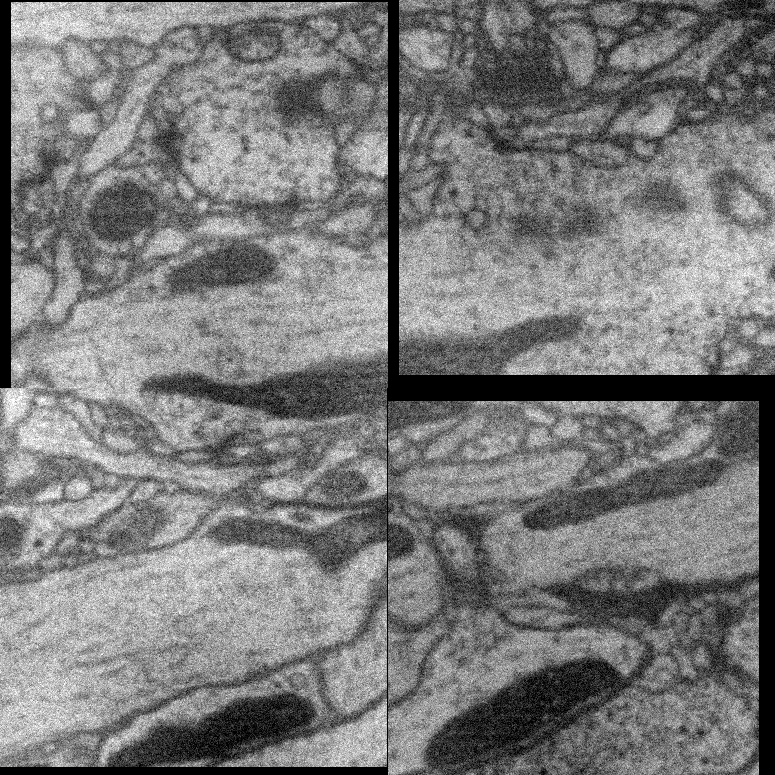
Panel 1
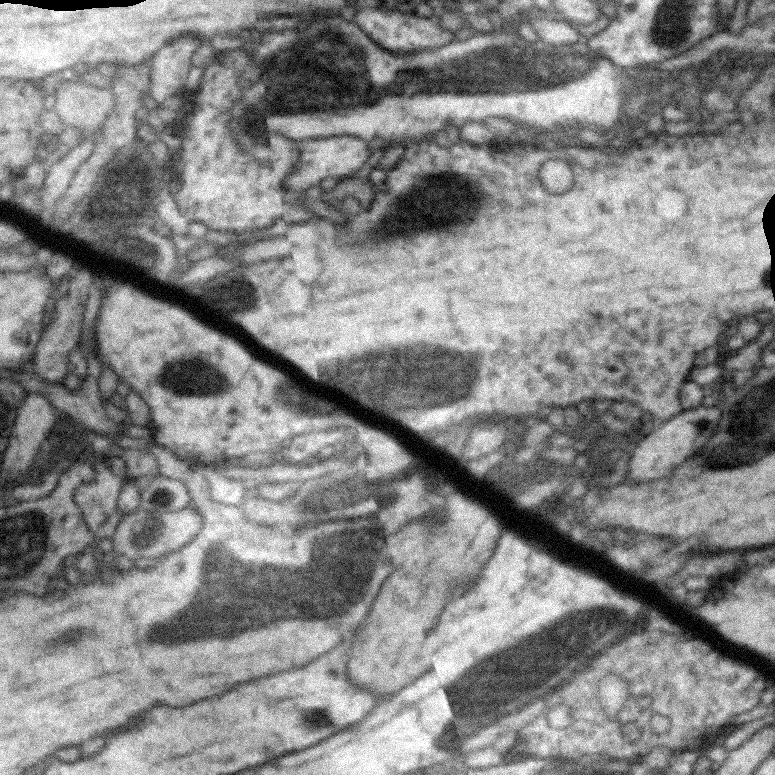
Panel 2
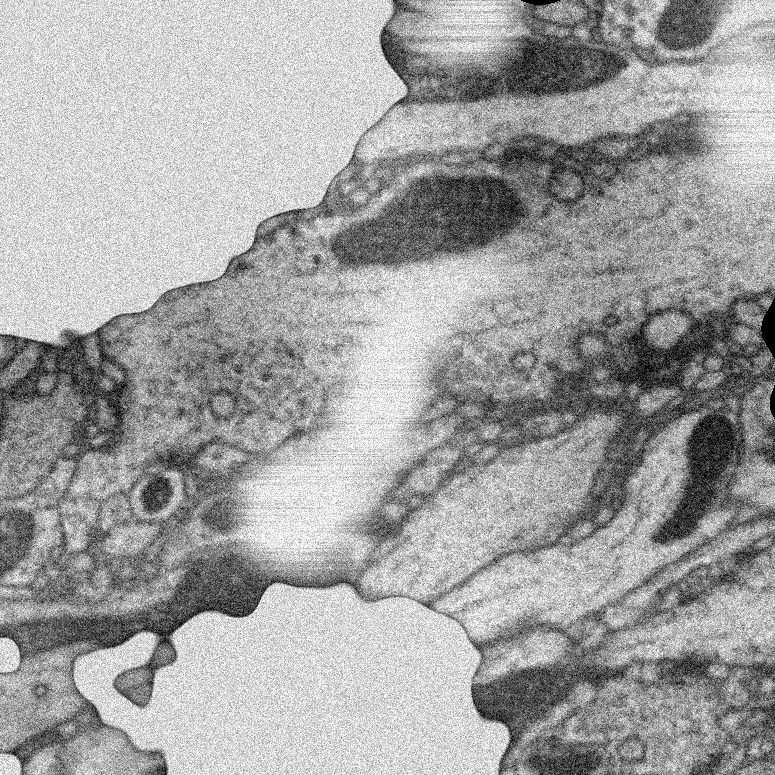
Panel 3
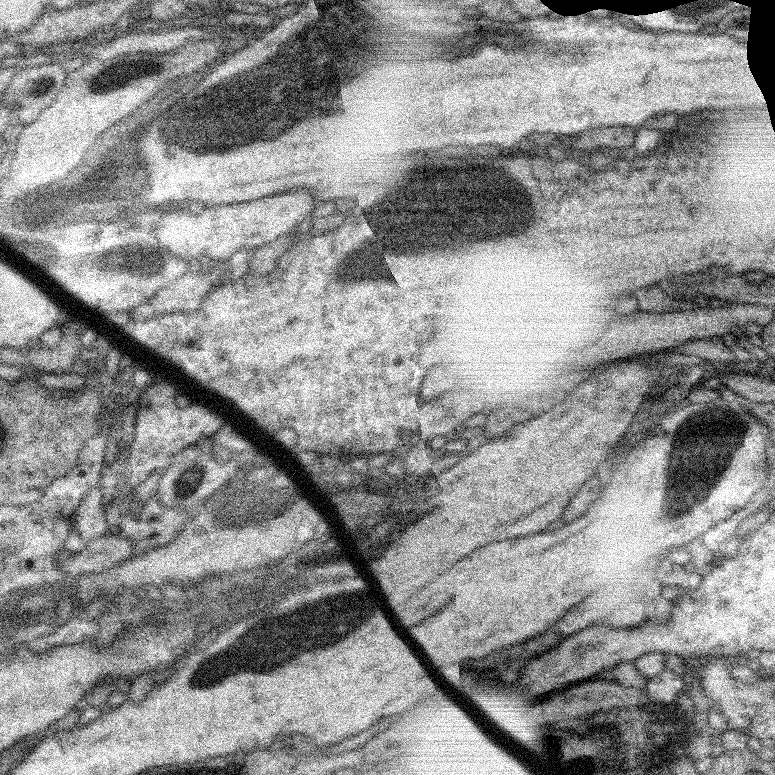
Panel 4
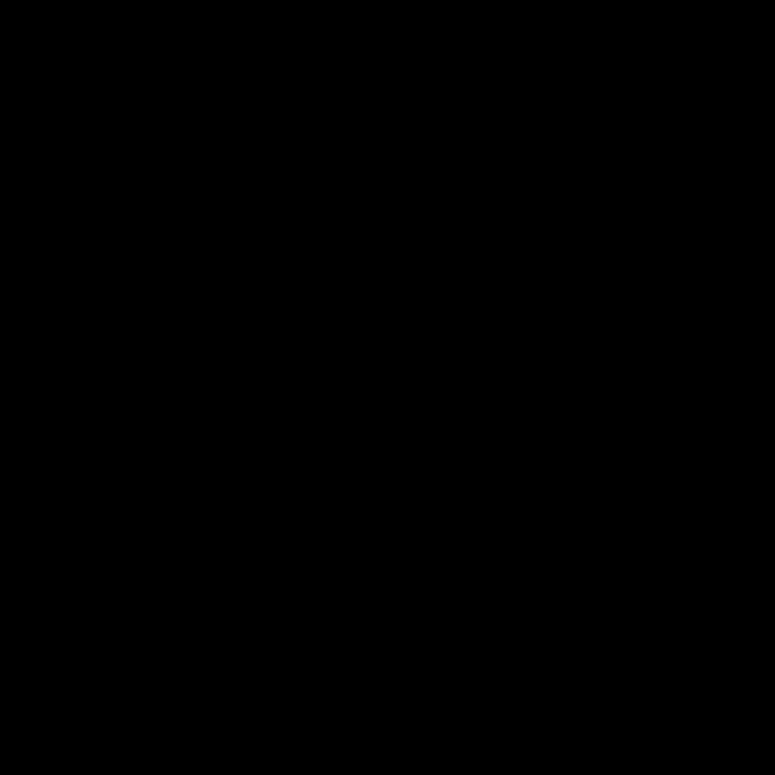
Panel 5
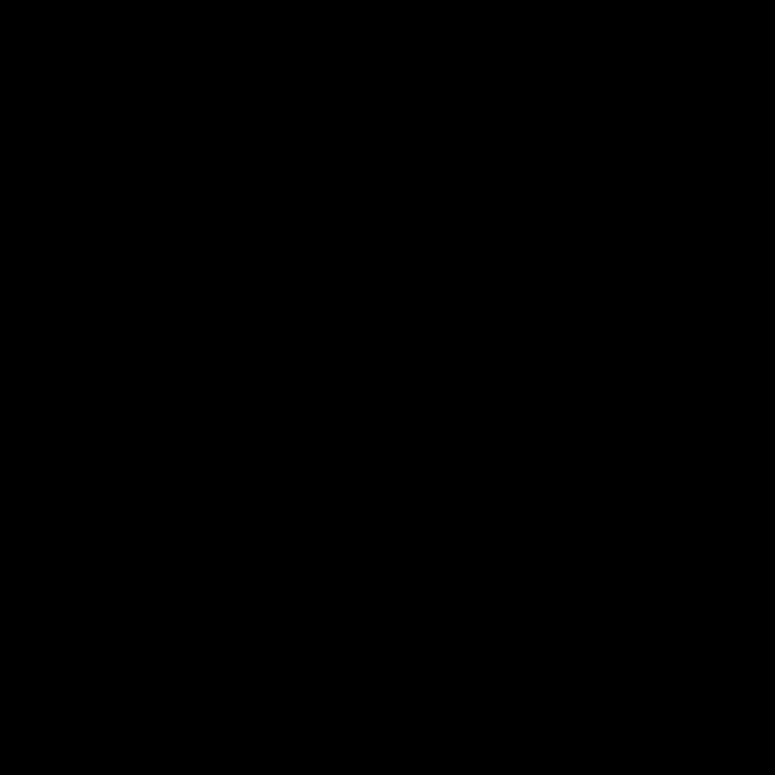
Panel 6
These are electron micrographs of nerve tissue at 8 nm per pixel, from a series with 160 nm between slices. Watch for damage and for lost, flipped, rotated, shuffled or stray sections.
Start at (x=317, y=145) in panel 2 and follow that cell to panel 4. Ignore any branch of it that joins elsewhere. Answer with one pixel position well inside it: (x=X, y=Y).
(x=221, y=231)

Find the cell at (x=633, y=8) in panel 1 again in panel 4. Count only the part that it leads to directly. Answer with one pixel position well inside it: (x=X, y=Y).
(x=533, y=1)

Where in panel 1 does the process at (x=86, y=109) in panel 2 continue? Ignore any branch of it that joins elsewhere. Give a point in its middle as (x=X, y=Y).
(x=76, y=56)

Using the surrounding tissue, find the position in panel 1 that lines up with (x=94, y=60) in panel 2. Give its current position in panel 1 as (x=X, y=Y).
(x=109, y=29)

